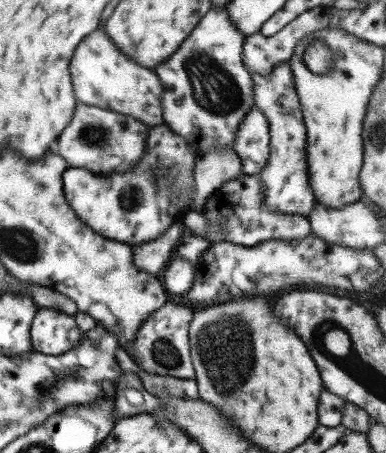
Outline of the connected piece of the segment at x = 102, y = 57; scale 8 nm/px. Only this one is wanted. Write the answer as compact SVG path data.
M94 30L76 46L70 60L70 80L78 103L131 116L149 128L163 124L160 102L163 88L159 78L124 57L102 30Z

